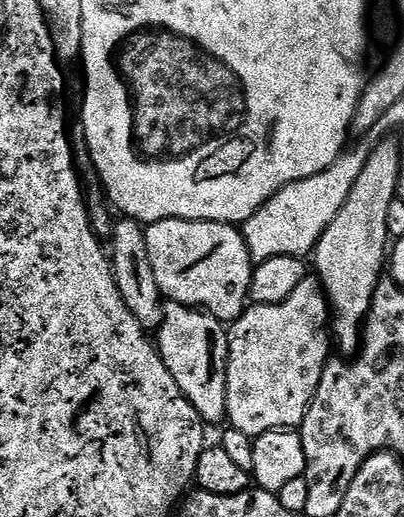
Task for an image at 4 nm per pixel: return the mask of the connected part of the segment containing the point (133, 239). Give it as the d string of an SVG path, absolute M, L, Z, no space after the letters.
M119 218L113 224L112 234L108 239L108 258L110 269L114 272L114 284L120 289L120 297L124 297L124 305L128 305L128 313L136 317L136 321L147 333L157 332L162 324L164 298L160 287L156 283L156 276L152 273L152 264L148 257L146 232L143 224L137 219Z

